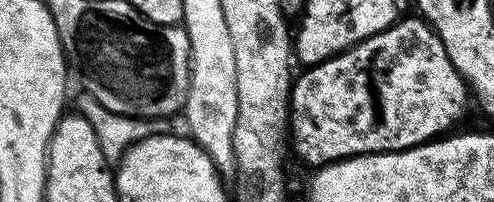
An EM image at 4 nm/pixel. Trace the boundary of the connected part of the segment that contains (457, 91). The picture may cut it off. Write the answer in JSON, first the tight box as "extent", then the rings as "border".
{"extent":[291,19,471,166],"border":[[[398,19],[397,23],[390,24],[388,28],[377,32],[374,36],[368,36],[365,40],[346,48],[344,52],[337,53],[329,60],[324,60],[321,64],[314,64],[301,77],[299,75],[292,81],[291,87],[291,128],[293,124],[293,148],[297,151],[297,156],[305,164],[312,166],[324,166],[334,164],[336,160],[346,160],[352,156],[366,156],[376,152],[402,152],[408,148],[414,148],[420,144],[428,144],[430,140],[444,137],[446,133],[461,120],[461,115],[465,112],[465,107],[471,102],[471,92],[466,81],[457,72],[451,59],[447,56],[444,44],[437,36],[437,33],[429,26],[424,19],[417,20]]]}

